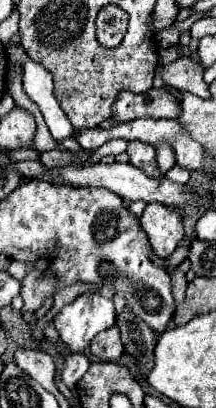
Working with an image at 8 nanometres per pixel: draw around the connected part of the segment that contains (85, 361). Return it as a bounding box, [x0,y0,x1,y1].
[61,350,89,390]

